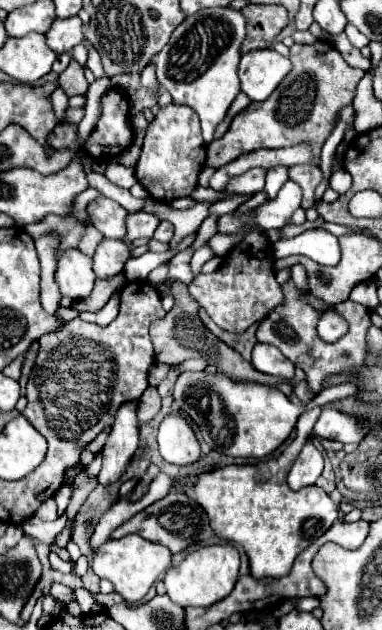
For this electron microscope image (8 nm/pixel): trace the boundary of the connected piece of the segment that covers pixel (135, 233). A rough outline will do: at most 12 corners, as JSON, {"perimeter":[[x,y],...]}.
{"perimeter":[[150,212],[130,214],[124,242],[152,238],[160,224]]}

